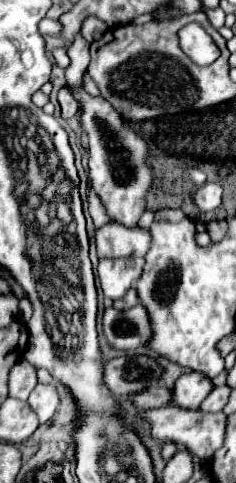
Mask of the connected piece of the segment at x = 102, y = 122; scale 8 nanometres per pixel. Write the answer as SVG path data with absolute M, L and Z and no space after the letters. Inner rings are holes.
M75 33L73 45L67 49L71 63L65 69L67 87L73 91L77 103L81 105L79 121L83 125L83 131L87 131L89 137L89 177L91 177L91 189L99 195L103 201L103 207L107 215L125 225L133 227L145 213L147 195L153 189L155 173L151 165L151 153L145 143L145 139L133 131L127 121L103 99L103 97L91 97L83 89L83 71L89 65L89 43L81 37L81 33Z

